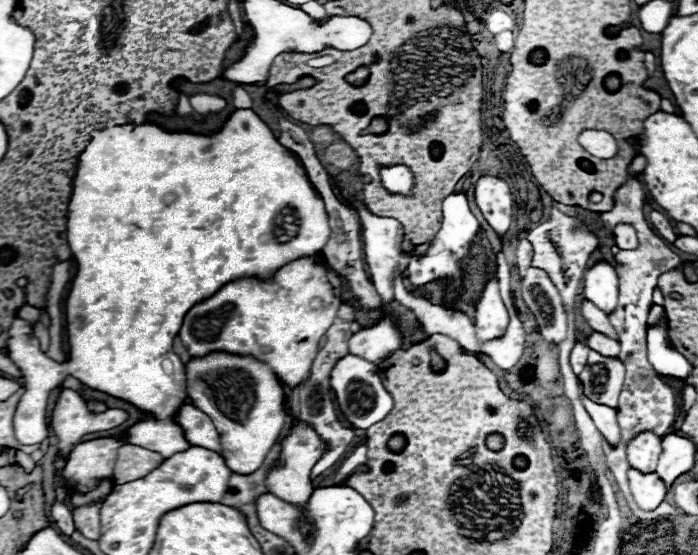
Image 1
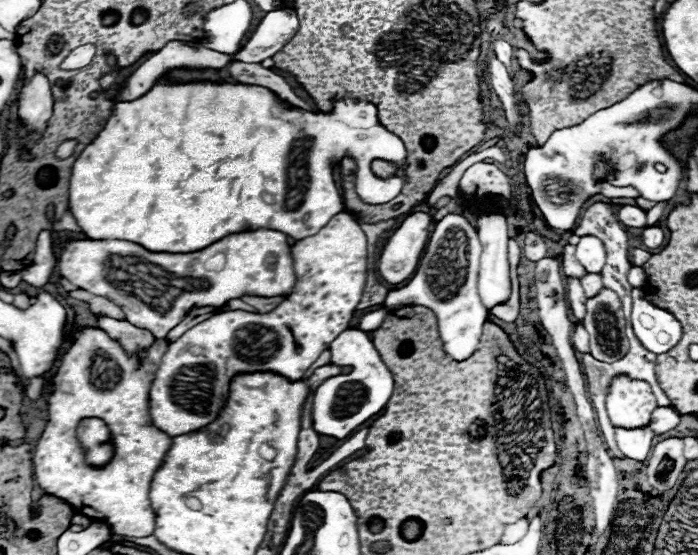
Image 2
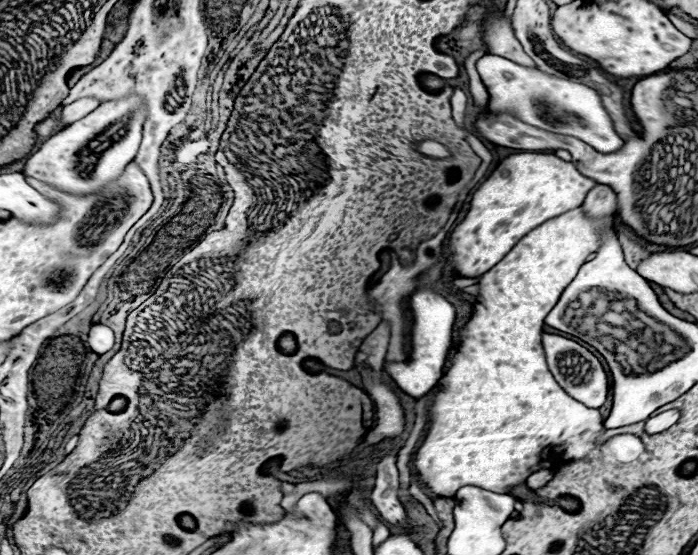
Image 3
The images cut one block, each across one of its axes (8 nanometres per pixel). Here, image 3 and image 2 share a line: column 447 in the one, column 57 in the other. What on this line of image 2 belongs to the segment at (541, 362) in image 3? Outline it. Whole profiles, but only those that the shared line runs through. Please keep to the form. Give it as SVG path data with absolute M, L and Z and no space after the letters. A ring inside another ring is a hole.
M86 328L78 332L52 378L48 424L32 458L36 482L46 494L66 500L80 514L108 524L120 536L146 538L154 532L154 510L148 492L156 470L164 464L172 438L150 426L148 392L166 346L166 340L156 338L154 346L140 358L128 358L102 330ZM138 360L142 360L140 366ZM84 418L100 418L110 430L114 456L104 466L90 466L85 461L76 436L76 428Z

